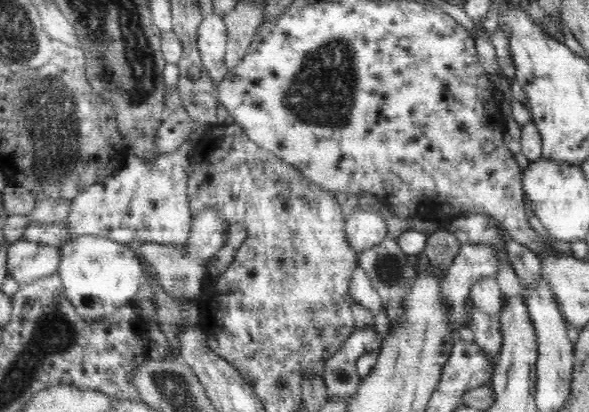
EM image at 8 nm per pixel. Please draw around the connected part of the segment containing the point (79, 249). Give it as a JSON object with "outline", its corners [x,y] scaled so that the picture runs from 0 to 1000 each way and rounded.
{"outline":[[[144,568],[110,585],[102,600],[102,638],[93,663],[104,672],[110,716],[138,772],[171,777],[202,743],[226,735],[243,687],[243,658],[224,595]]]}

